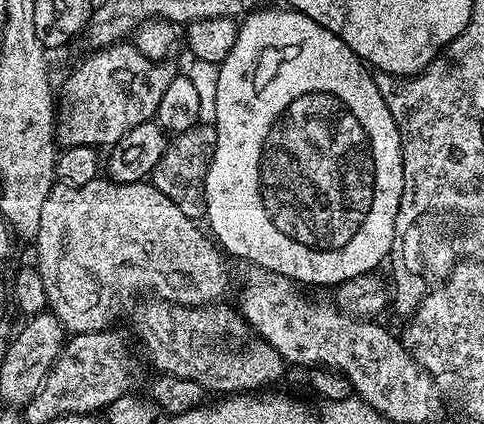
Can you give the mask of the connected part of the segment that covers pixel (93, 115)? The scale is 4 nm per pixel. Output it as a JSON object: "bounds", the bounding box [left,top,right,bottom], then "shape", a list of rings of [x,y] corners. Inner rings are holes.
{"bounds":[55,43,175,147],"shape":[[[132,43],[107,45],[93,51],[77,65],[77,70],[65,81],[65,98],[59,105],[65,110],[55,117],[55,137],[62,146],[92,145],[111,147],[131,127],[156,118],[159,99],[175,75],[174,62],[152,61]]]}

